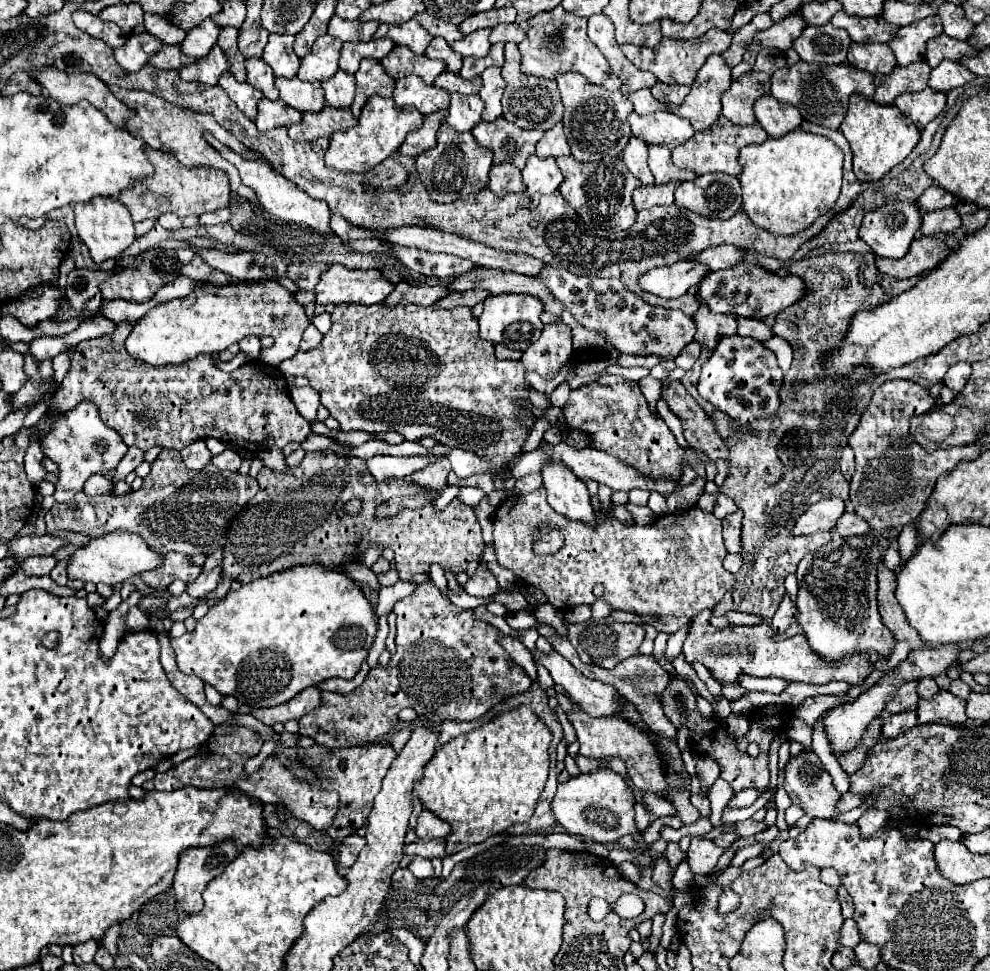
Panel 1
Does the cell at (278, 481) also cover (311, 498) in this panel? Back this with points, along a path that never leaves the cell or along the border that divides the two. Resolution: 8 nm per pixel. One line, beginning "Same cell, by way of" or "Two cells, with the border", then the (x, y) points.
Same cell, by way of (292, 495)

